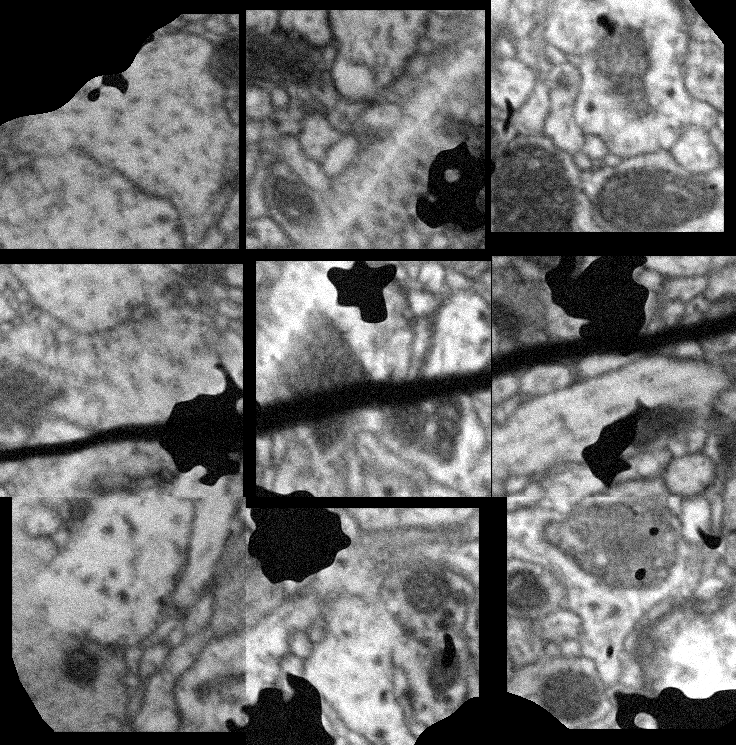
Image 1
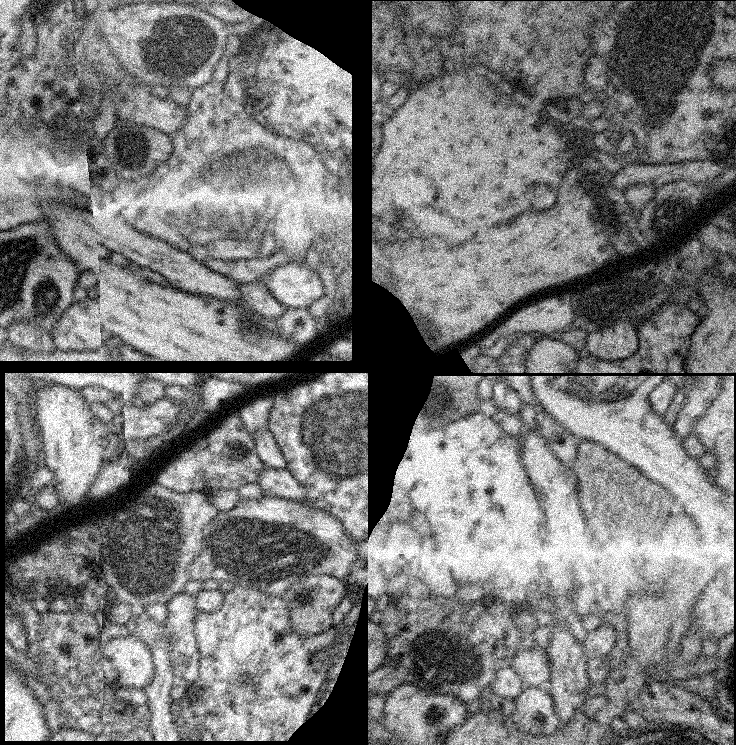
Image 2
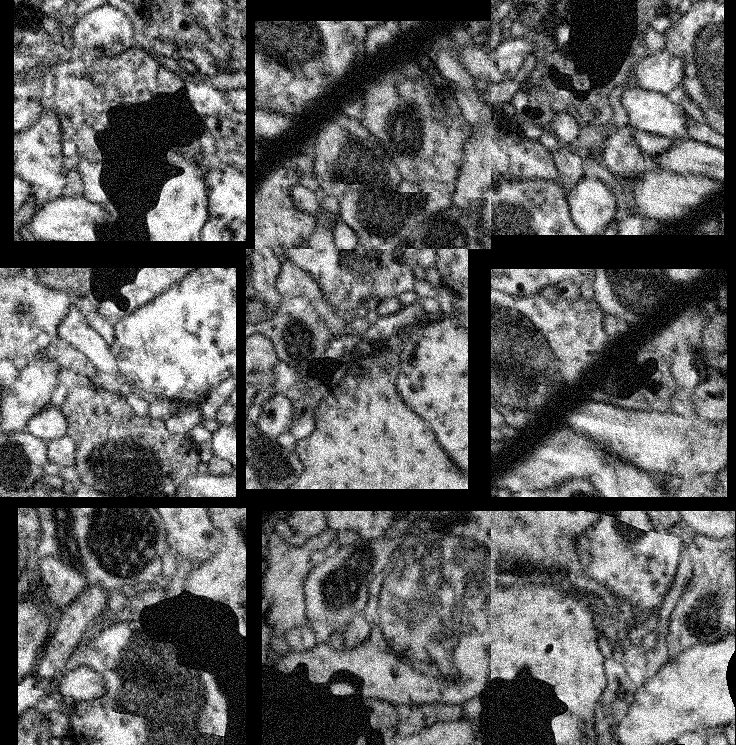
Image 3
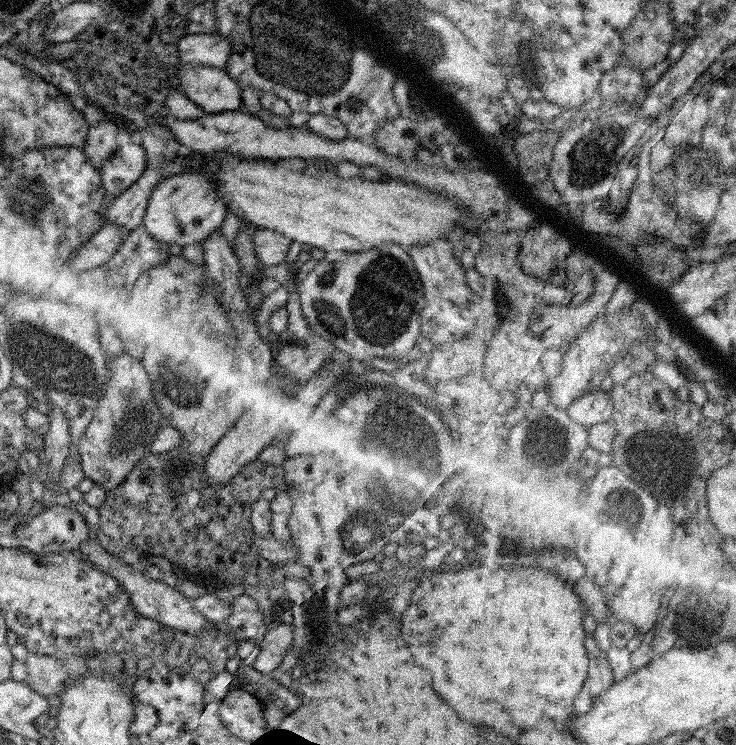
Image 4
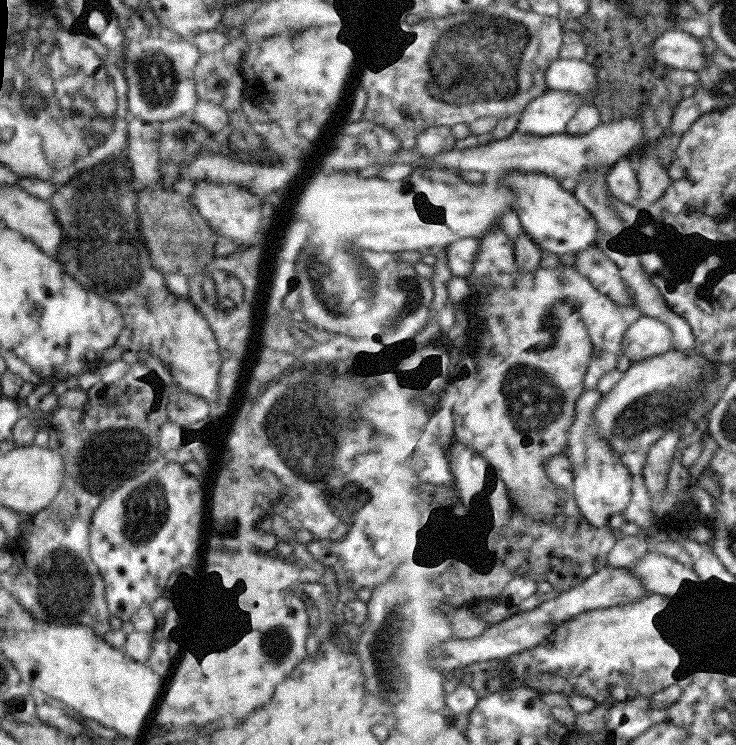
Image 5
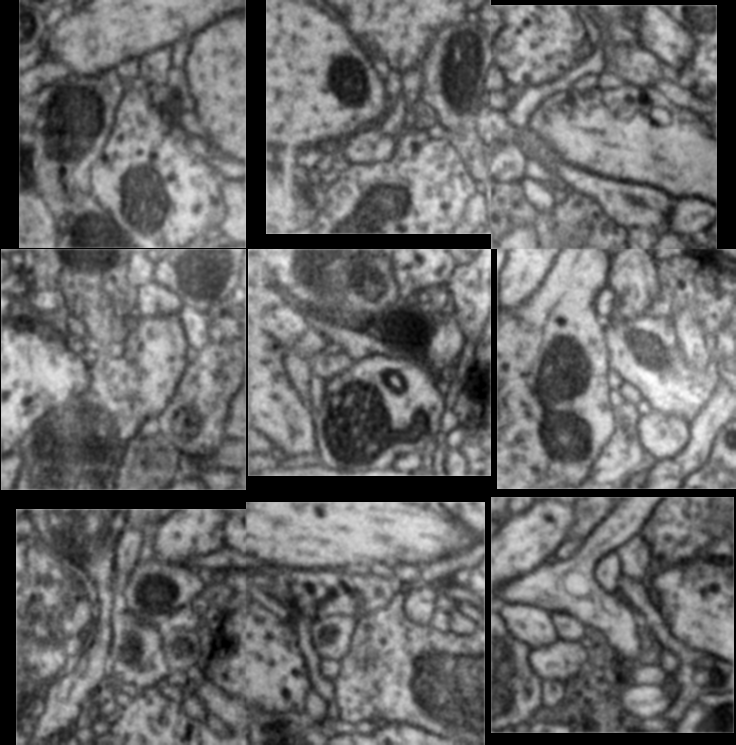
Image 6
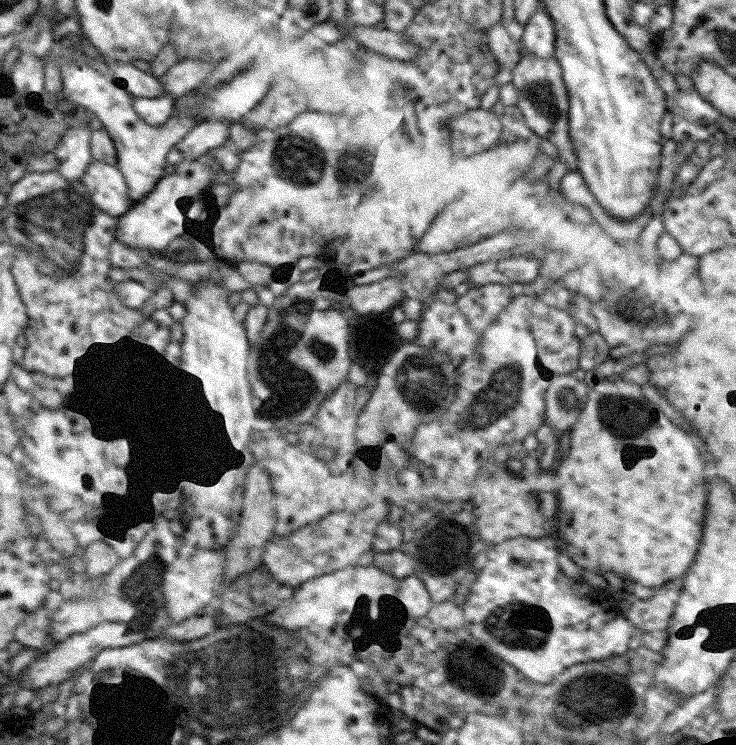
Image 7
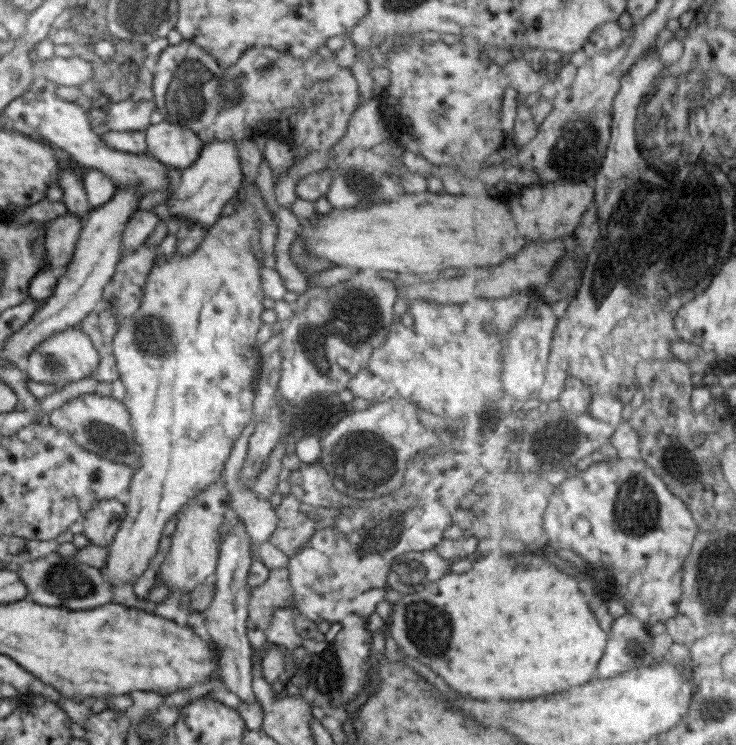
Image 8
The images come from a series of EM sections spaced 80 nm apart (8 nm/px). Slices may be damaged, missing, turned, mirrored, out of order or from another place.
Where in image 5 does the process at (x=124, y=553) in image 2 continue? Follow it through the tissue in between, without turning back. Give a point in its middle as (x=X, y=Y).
(x=602, y=483)

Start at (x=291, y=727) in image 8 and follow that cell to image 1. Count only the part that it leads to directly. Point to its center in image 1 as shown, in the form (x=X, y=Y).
(x=261, y=16)

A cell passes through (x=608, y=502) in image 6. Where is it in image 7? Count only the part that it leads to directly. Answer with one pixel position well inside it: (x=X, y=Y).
(x=203, y=136)

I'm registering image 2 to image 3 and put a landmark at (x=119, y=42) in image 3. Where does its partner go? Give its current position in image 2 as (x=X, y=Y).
(x=115, y=671)

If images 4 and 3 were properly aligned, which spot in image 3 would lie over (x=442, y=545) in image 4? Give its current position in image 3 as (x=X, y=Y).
(x=420, y=299)

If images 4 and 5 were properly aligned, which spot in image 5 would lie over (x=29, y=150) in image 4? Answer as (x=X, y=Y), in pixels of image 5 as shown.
(x=701, y=203)

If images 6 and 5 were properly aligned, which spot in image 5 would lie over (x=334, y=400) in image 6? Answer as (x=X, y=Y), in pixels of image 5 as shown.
(x=319, y=293)

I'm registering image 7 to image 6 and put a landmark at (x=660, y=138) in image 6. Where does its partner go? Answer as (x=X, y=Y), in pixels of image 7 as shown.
(x=612, y=82)

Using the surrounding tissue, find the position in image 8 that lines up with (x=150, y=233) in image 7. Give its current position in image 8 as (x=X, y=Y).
(x=220, y=181)

